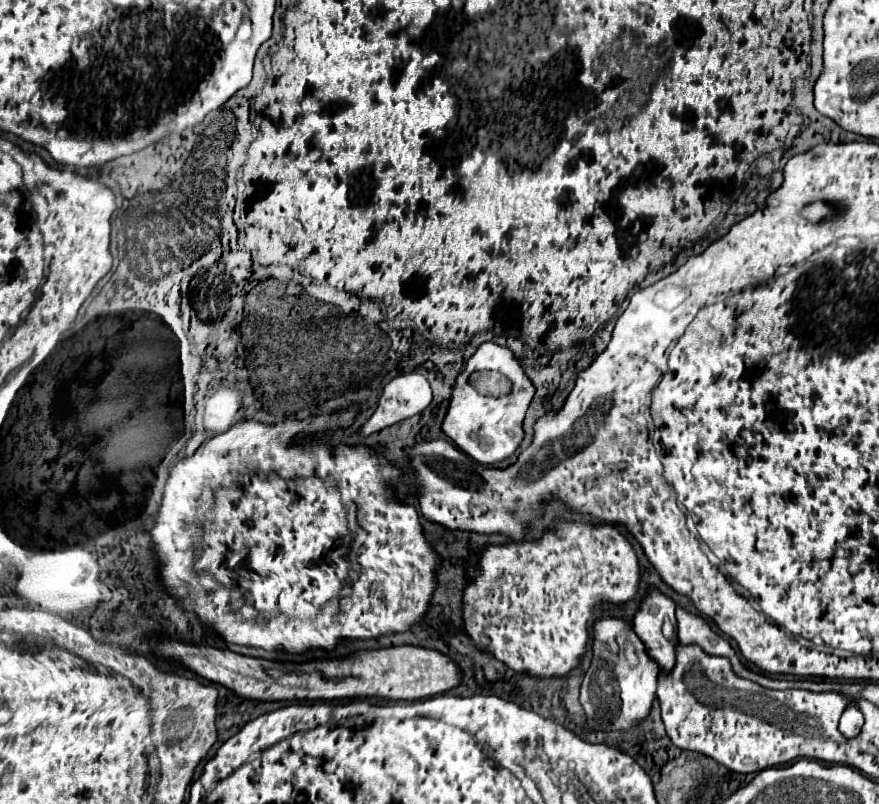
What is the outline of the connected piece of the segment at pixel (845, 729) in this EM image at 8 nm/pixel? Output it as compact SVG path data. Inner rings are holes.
M852 703L852 705L846 707L846 711L842 713L838 729L847 739L852 739L858 736L863 724L863 714L860 713L860 709L856 707L856 703Z

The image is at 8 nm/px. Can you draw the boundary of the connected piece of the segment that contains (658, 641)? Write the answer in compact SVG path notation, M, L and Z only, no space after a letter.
M650 589L640 605L640 611L634 617L636 635L644 641L648 655L658 663L662 671L670 671L676 659L674 645L662 633L662 623L666 619L676 621L674 611L676 611L676 605L670 597L662 595L656 589Z

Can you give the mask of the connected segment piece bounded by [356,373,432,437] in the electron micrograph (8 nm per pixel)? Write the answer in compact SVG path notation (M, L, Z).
M420 373L400 375L384 387L378 399L376 415L372 415L364 425L356 429L356 435L368 437L388 425L418 415L424 407L430 405L430 401L432 401L432 391L424 375Z

